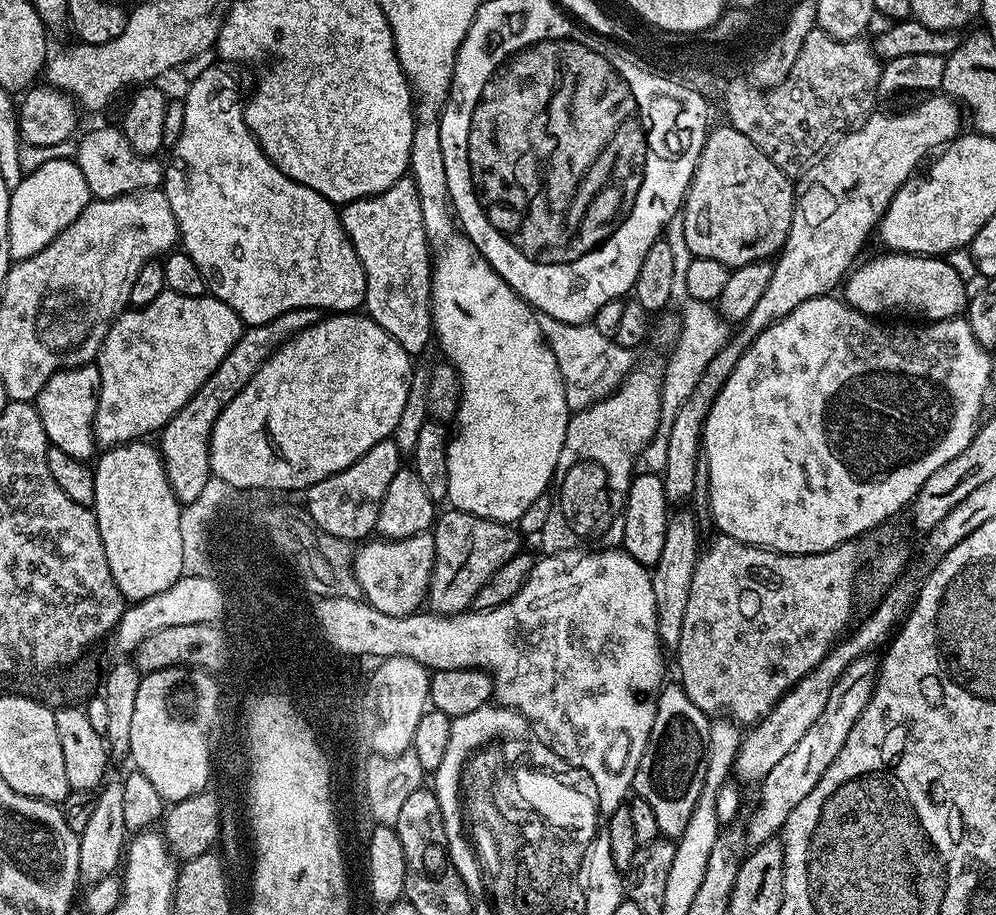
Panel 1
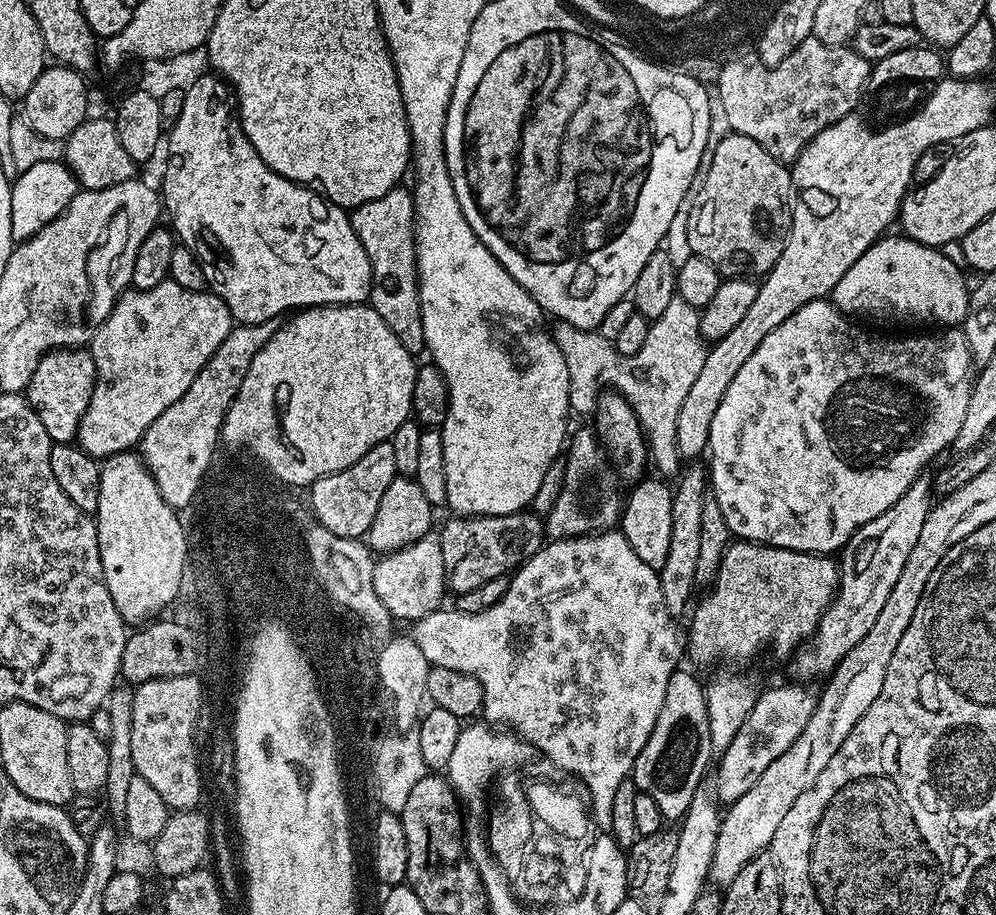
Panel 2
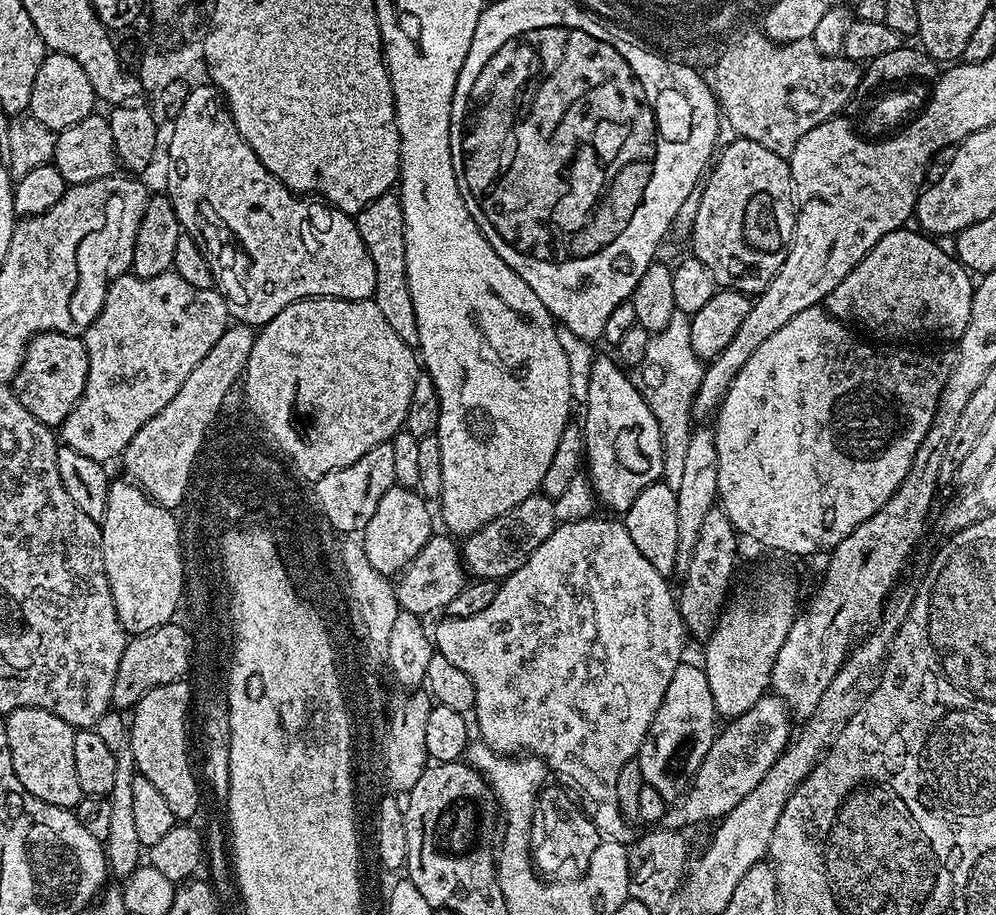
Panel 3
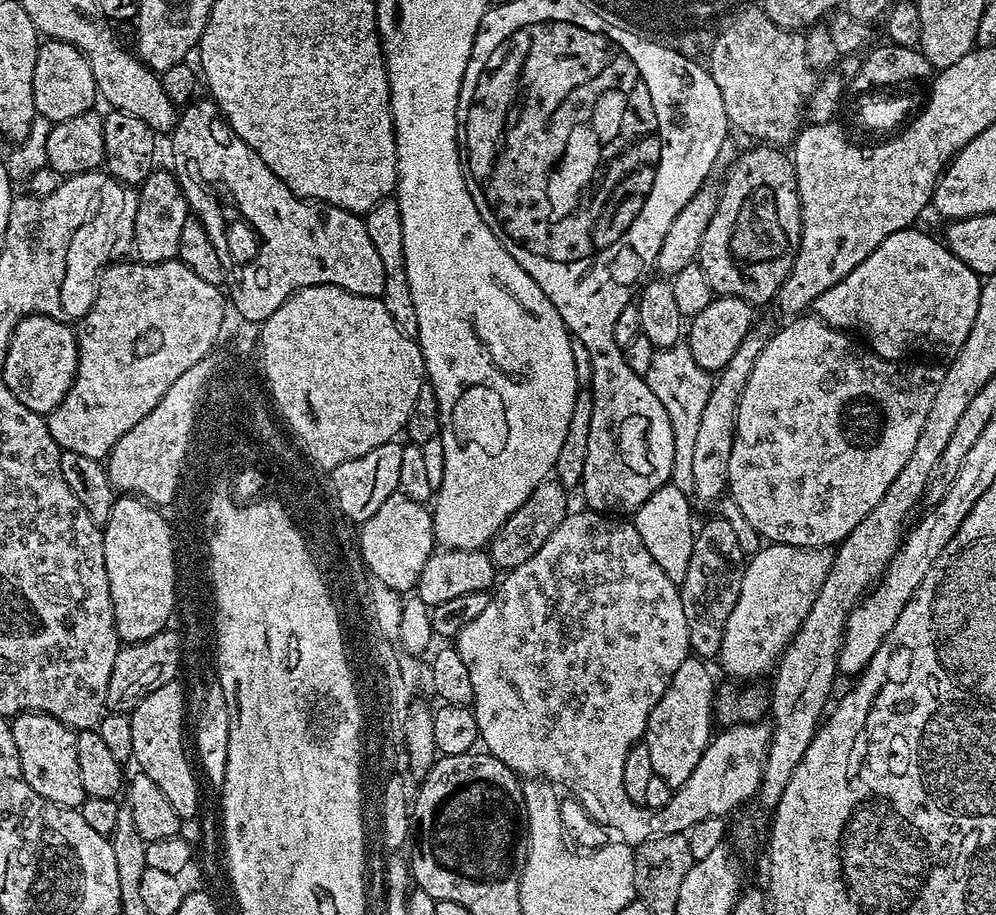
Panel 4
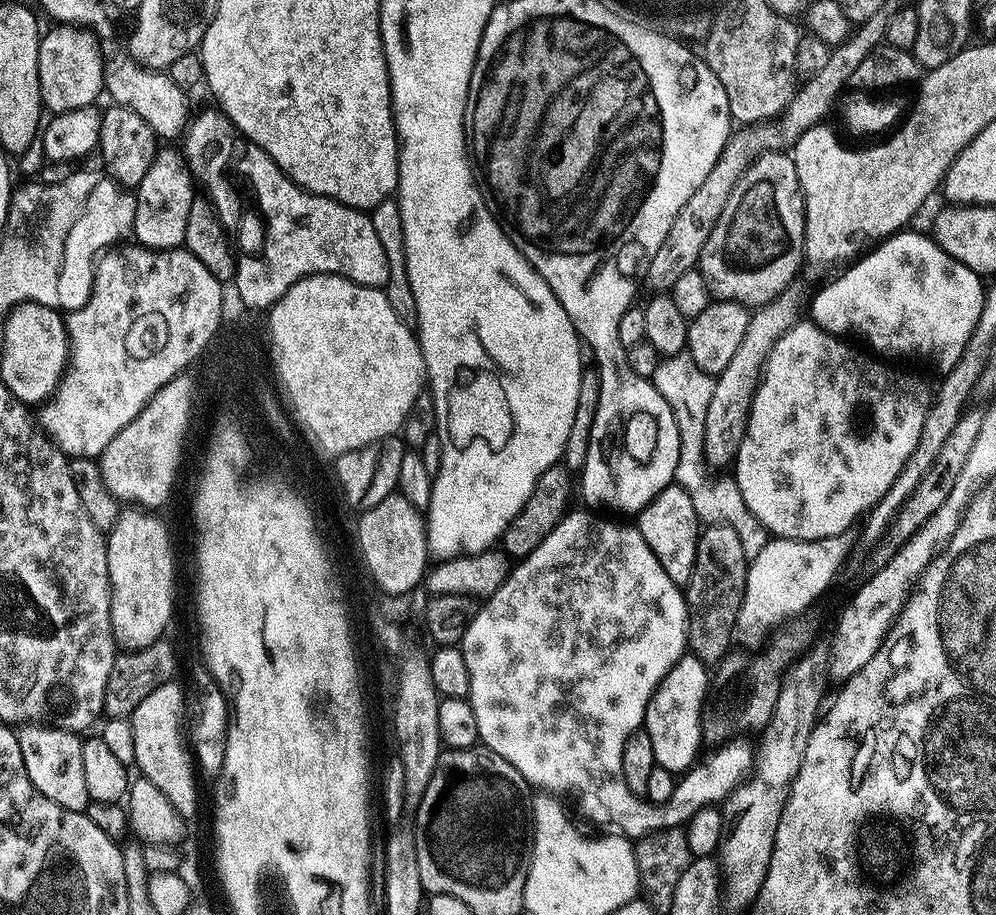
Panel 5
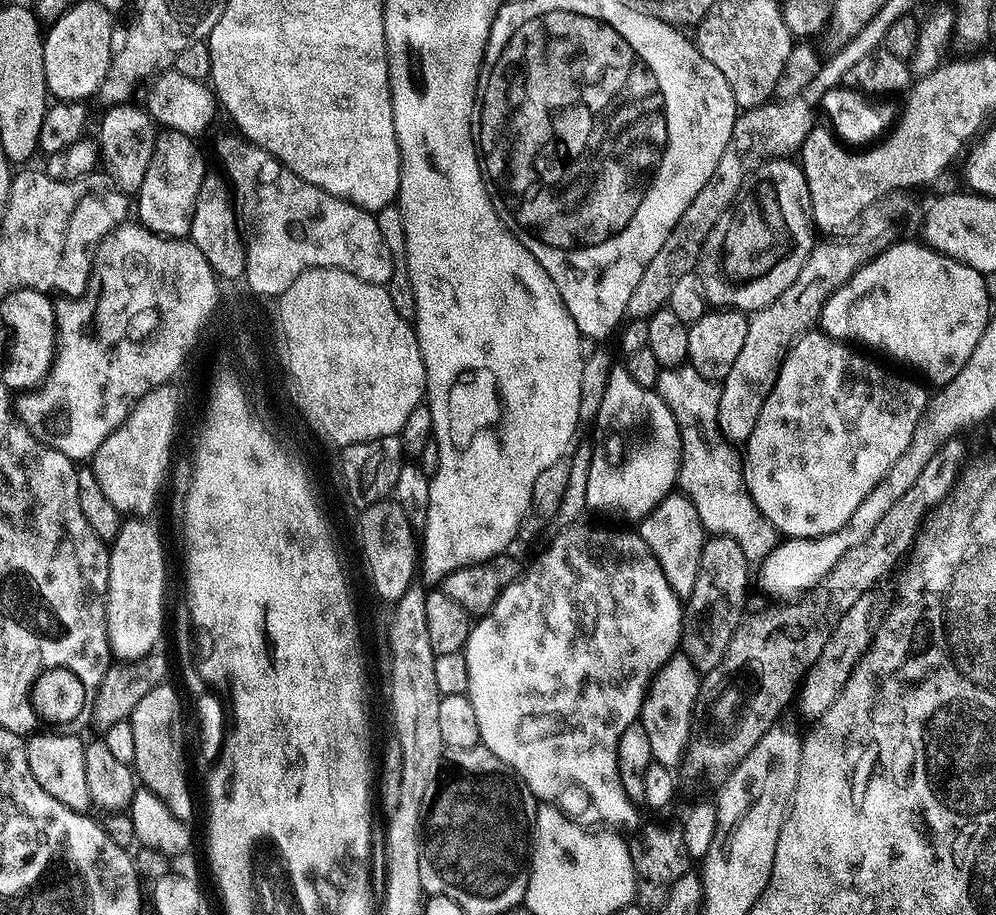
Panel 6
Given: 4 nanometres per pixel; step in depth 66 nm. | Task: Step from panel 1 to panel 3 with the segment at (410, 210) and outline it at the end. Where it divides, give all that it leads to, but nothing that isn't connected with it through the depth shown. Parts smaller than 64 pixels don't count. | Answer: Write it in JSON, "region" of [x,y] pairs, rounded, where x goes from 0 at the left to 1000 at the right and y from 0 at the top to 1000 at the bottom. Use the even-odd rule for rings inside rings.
{"region":[[[397,209],[381,214],[376,221],[368,223],[362,232],[356,233],[355,239],[371,280],[376,282],[378,295],[378,322],[376,325],[380,339],[392,358],[404,374],[418,378],[421,377],[420,348],[416,348],[416,330],[412,326],[412,313],[408,299],[408,260],[406,259],[406,235],[404,221]]]}

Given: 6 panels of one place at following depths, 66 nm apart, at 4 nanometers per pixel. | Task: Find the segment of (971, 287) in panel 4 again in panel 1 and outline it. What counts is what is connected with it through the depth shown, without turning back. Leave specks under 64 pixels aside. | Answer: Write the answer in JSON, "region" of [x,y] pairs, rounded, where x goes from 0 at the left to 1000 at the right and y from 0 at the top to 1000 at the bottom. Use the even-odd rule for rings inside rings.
{"region":[[[895,273],[887,278],[889,280],[880,280],[867,290],[864,287],[846,307],[847,331],[860,337],[866,345],[892,348],[895,346],[892,345],[895,341],[901,341],[904,344],[901,346],[919,348],[924,352],[954,350],[969,340],[974,327],[973,316],[968,316],[968,306],[964,303],[963,295],[958,290],[951,289],[951,283]]]}

